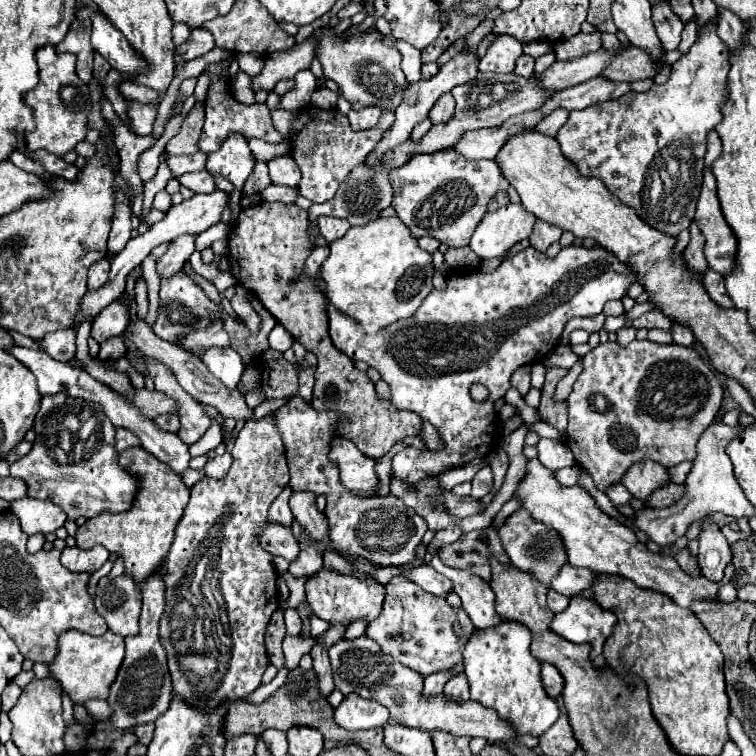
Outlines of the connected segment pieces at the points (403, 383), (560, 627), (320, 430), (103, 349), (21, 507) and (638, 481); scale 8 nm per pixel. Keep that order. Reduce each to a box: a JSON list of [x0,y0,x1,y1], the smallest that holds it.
[[328,245,636,483],[550,597,618,659],[276,395,426,565],[98,337,126,361],[10,497,67,535],[622,460,670,499]]

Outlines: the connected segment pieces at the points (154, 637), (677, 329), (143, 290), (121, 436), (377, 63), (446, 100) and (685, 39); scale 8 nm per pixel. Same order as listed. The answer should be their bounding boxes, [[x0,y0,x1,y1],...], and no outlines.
[[108,571,172,729],[672,323,694,345],[134,277,148,315],[116,429,142,451],[316,31,408,111],[430,93,454,125],[680,15,698,51]]

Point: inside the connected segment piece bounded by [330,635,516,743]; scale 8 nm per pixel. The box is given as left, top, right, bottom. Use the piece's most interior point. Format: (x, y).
(359, 665)

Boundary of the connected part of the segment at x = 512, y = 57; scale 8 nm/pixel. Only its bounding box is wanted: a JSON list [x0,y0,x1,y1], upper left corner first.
[480,35,522,73]

